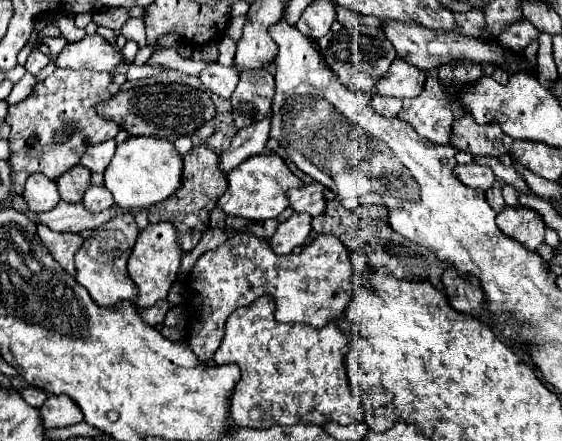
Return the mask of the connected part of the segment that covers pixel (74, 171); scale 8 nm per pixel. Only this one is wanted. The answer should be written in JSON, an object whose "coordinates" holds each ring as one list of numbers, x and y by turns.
{"coordinates":[[76,165,68,169,58,181,58,191,62,201,66,203,80,203,84,197,84,191,90,187,90,171,84,165]]}

